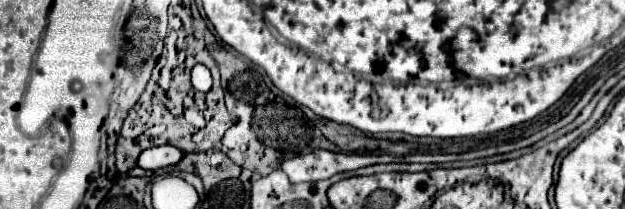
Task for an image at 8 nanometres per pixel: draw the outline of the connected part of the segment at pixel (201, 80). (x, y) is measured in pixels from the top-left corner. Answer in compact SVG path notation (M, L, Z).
M202 63L194 65L194 69L192 69L192 85L194 85L194 89L198 89L202 93L206 93L212 87L212 75L210 75L206 65L202 65Z

